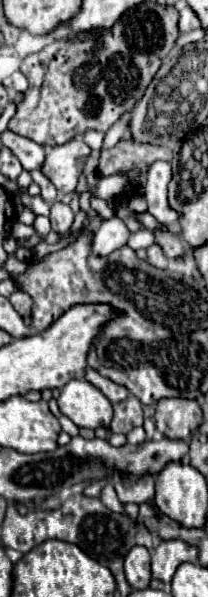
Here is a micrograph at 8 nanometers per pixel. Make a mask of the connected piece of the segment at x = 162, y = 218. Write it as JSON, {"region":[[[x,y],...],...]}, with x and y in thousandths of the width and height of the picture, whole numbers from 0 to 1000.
{"region":[[[740,270],[702,290],[702,310],[683,313],[692,333],[712,340],[712,357],[788,377],[846,377],[856,357],[808,343],[808,307],[827,300],[808,270]]]}

